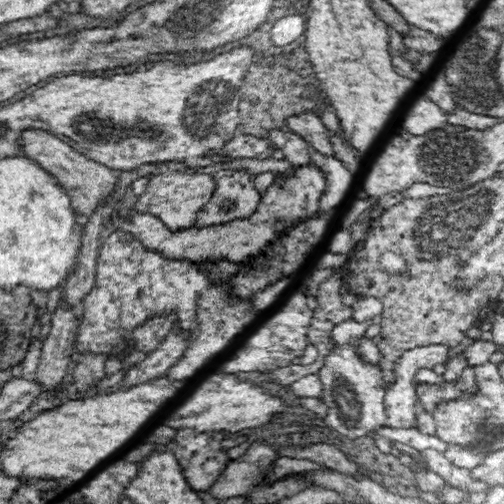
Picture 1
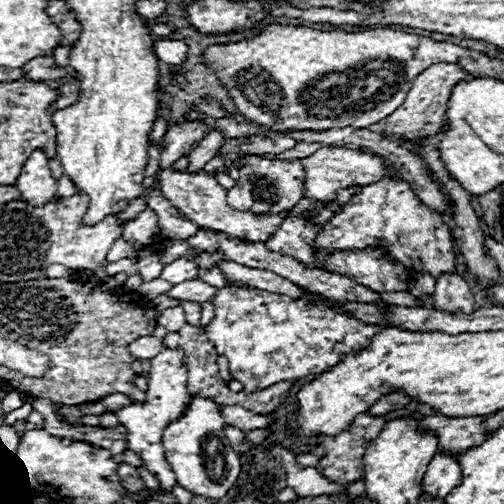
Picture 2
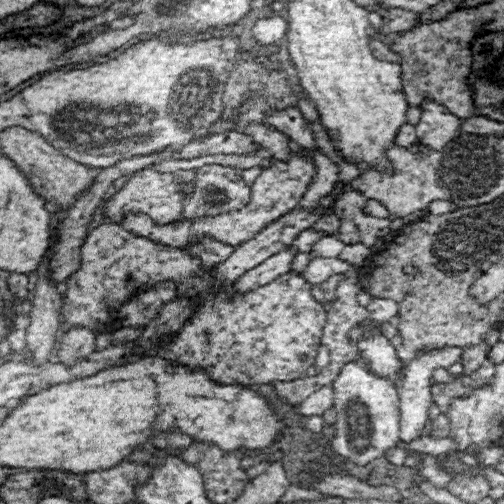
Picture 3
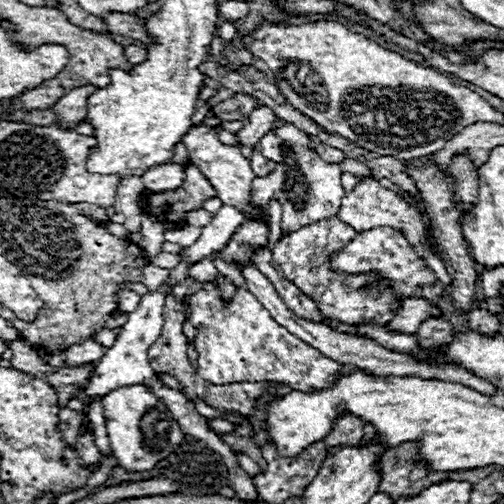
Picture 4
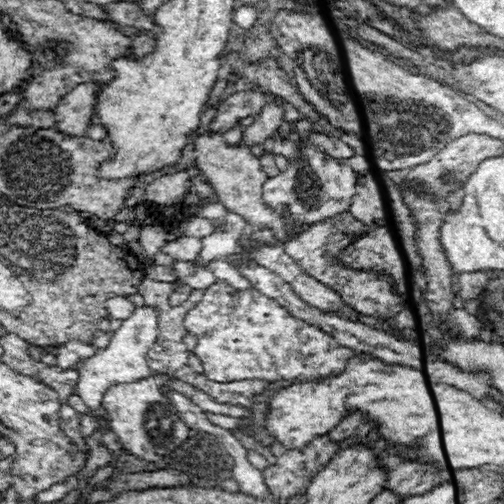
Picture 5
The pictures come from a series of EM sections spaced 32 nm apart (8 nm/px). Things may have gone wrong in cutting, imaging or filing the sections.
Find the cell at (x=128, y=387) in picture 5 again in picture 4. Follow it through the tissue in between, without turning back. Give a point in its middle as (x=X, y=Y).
(x=141, y=430)

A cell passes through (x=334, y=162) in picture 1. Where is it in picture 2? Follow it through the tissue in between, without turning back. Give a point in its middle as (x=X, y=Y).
(x=170, y=222)

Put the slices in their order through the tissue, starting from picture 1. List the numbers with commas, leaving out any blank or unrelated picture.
1, 3, 2, 5, 4

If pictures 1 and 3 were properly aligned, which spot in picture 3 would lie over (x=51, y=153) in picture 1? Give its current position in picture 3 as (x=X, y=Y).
(x=32, y=155)

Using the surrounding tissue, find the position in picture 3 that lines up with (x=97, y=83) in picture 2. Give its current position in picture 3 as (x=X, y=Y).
(x=347, y=46)

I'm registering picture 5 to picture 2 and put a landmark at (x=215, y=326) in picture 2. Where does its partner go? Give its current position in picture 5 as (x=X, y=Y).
(x=193, y=311)

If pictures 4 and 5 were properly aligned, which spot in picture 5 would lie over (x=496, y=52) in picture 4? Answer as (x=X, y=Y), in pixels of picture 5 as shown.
(x=494, y=61)

